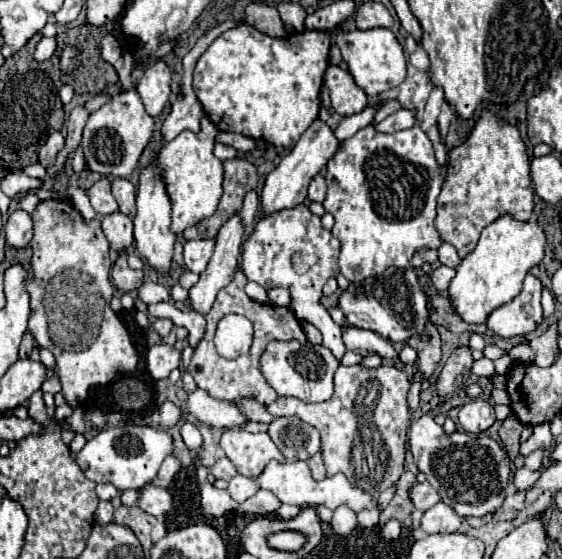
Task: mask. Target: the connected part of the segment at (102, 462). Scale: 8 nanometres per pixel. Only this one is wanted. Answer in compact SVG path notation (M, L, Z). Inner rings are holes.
M114 426L88 440L86 446L78 452L76 462L90 480L112 482L120 492L124 492L138 490L144 484L152 482L160 470L162 460L172 452L172 436L164 430L150 426Z

